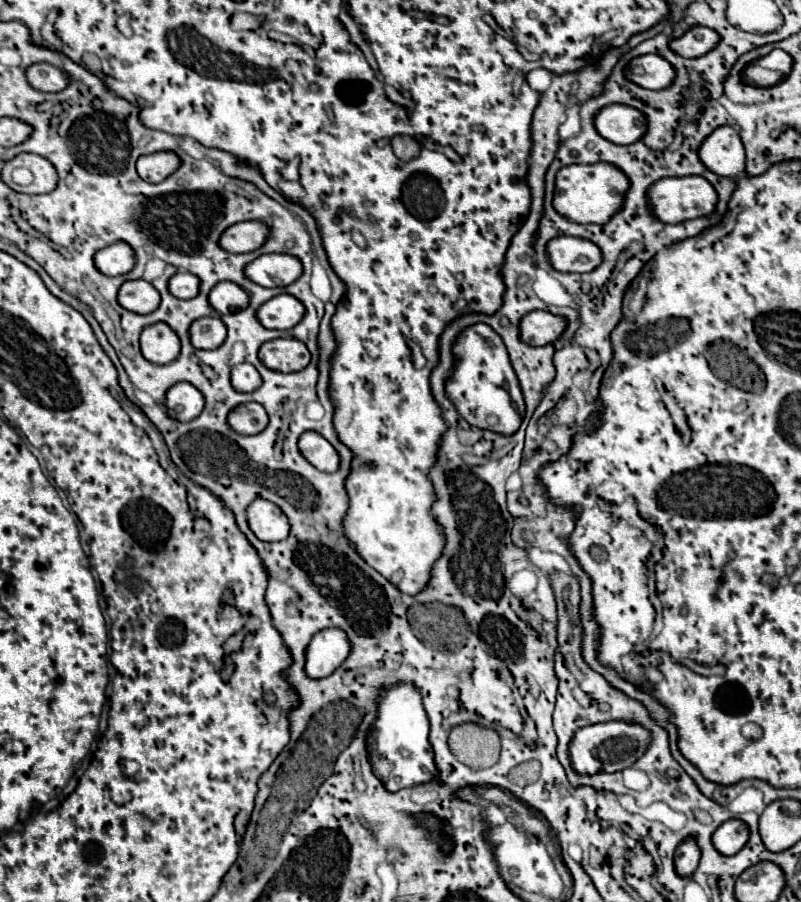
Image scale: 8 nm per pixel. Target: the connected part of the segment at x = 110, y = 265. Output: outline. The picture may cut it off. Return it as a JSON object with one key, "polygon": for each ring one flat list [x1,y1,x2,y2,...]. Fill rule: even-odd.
{"polygon":[[113,242,95,254,95,266,107,276,119,276,133,270,137,258,127,242]]}

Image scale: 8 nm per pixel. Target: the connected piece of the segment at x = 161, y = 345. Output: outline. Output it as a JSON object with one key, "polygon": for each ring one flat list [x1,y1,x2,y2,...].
{"polygon":[[157,322,141,332,141,352,153,364,169,364,179,356,181,340,165,322]]}

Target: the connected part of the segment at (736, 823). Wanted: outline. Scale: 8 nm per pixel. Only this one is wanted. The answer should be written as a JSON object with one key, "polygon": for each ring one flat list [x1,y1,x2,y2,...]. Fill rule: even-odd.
{"polygon":[[727,820,715,830,713,844,725,856,733,856,739,852,749,840,749,826,743,820]]}

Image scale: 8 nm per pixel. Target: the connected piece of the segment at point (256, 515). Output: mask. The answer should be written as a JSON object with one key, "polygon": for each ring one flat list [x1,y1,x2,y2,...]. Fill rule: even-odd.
{"polygon":[[253,500,247,508,249,528,263,542,279,542,285,540,291,532,291,524,281,508,269,500]]}

